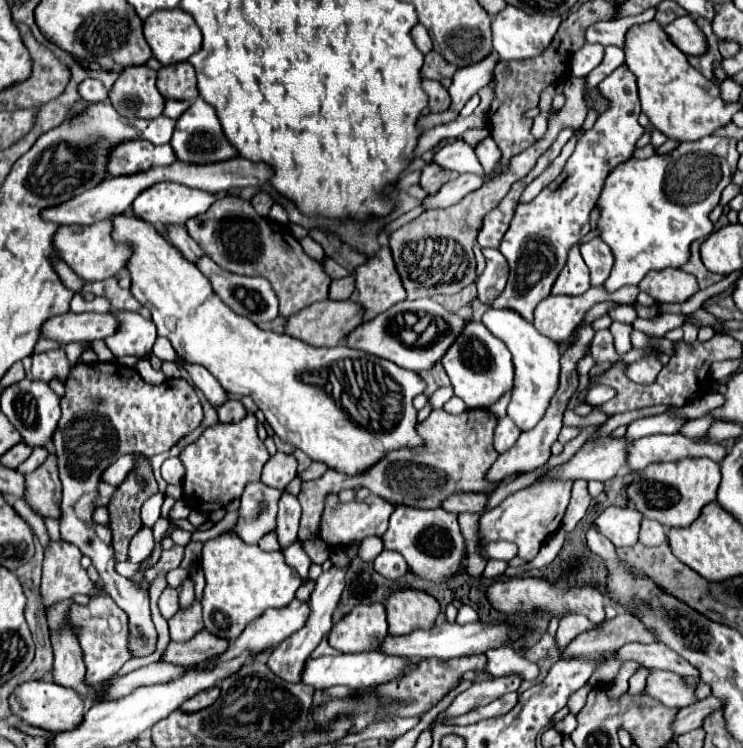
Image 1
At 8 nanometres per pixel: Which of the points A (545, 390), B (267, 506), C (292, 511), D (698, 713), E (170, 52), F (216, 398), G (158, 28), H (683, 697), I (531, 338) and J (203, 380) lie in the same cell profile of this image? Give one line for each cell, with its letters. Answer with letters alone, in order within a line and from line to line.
A I
B
C
D
E G
F J
H

